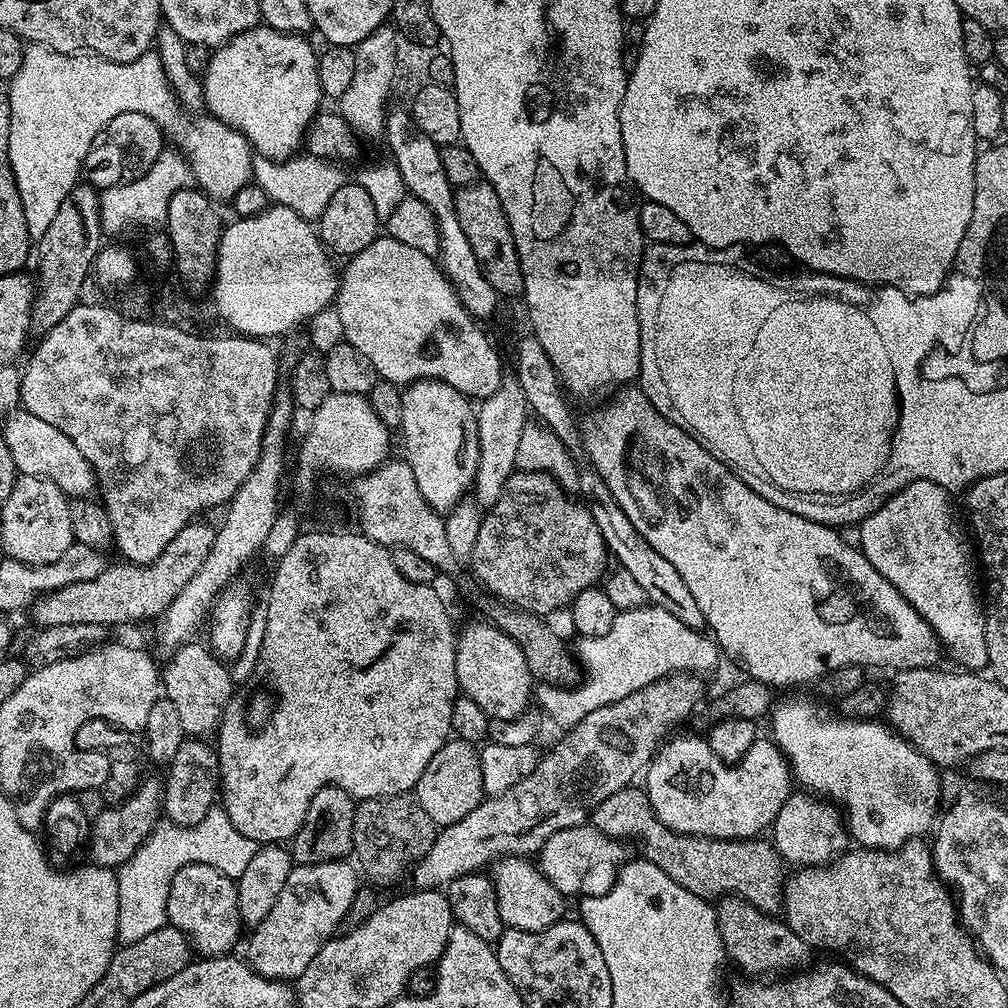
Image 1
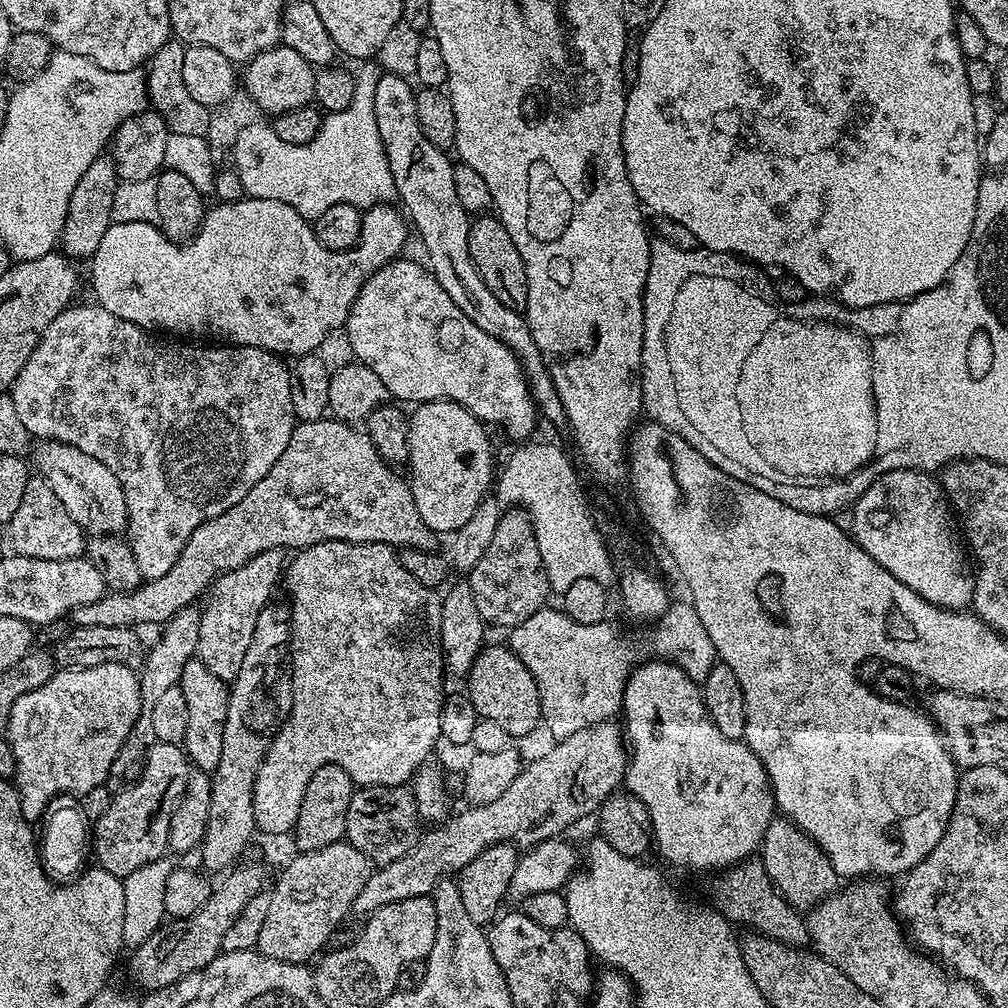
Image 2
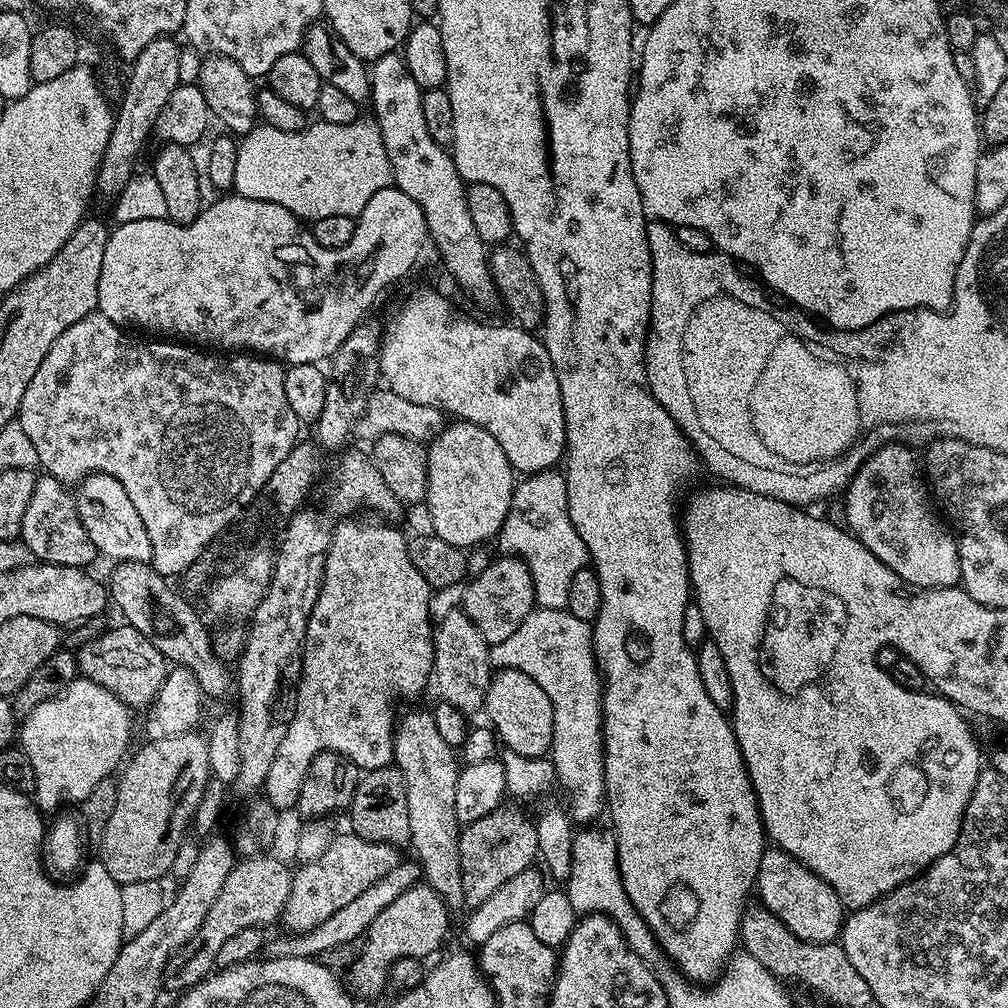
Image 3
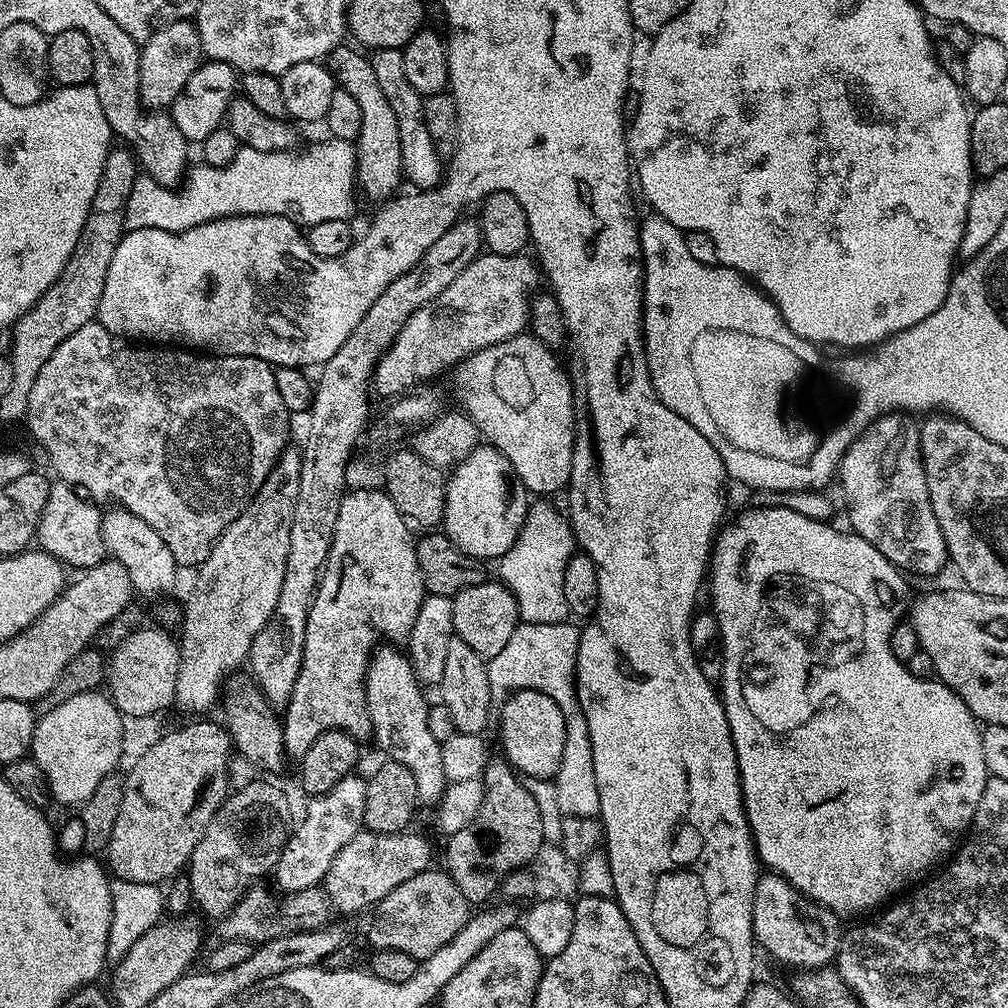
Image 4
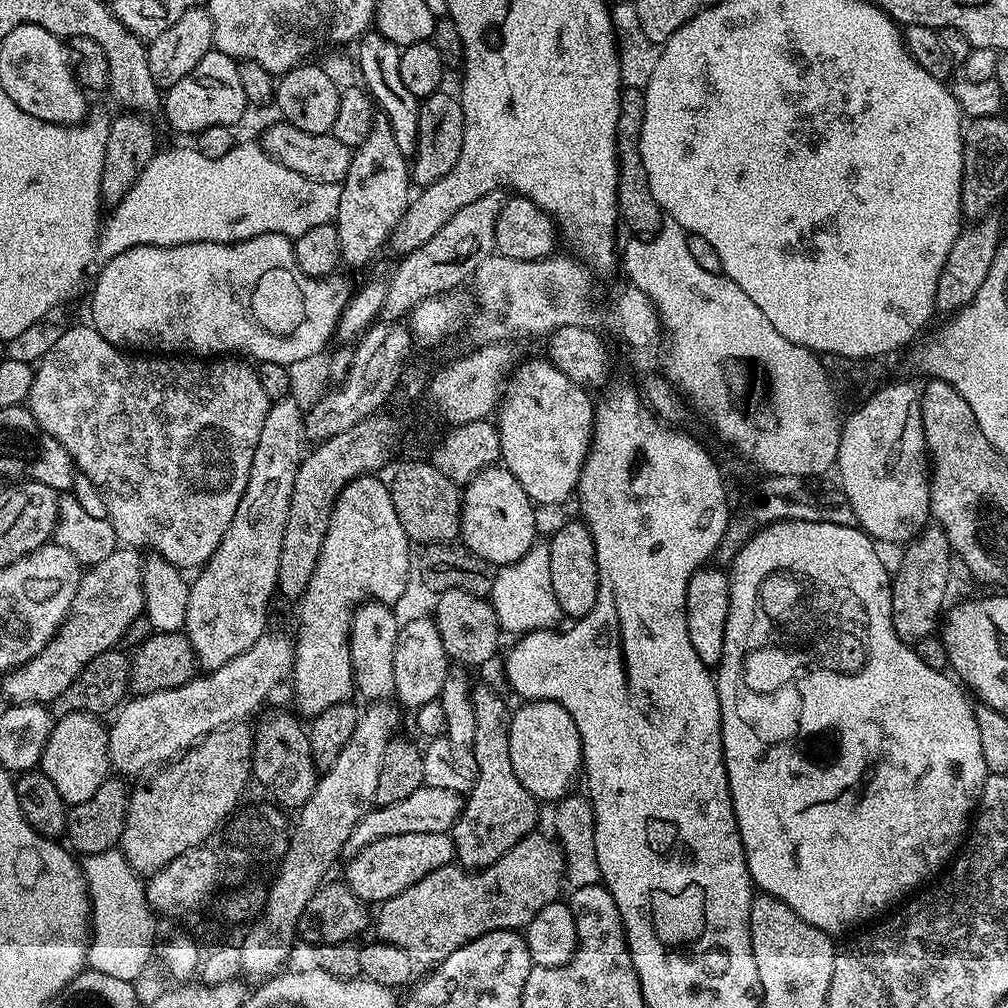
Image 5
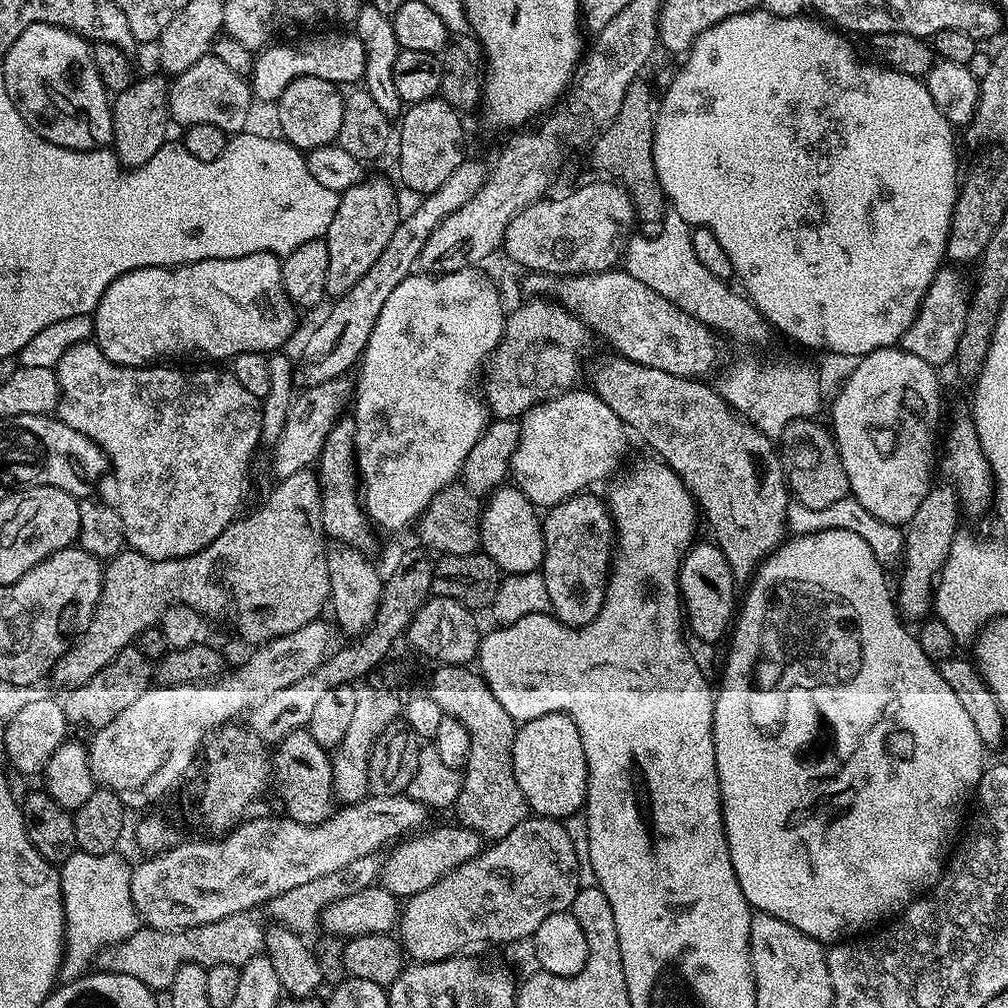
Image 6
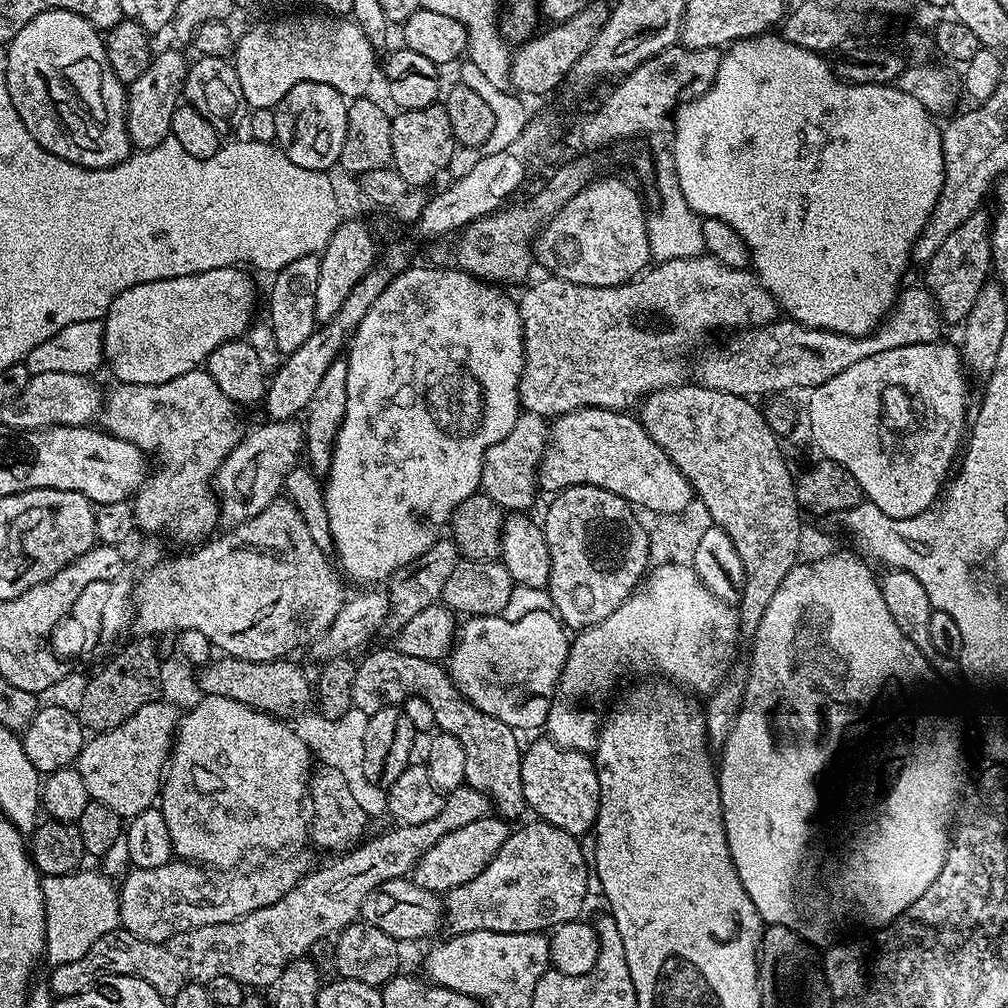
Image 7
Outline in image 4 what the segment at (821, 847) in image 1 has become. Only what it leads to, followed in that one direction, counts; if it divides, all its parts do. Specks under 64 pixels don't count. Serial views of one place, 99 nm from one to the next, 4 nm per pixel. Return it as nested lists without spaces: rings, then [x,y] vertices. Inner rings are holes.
[[[764,874],[757,879],[754,890],[752,935],[755,943],[764,948],[780,964],[788,968],[811,970],[831,965],[840,951],[841,921],[835,912],[803,896],[781,876]]]

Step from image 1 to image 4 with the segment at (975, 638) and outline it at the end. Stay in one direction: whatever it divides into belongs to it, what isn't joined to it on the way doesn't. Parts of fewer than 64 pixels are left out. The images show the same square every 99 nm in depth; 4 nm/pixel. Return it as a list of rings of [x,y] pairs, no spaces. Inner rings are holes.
[[[899,411],[878,417],[846,450],[838,469],[838,481],[848,499],[848,520],[851,531],[866,538],[874,550],[882,553],[891,564],[905,573],[917,572],[920,576],[936,576],[949,563],[948,547],[942,538],[942,526],[934,518],[930,494],[926,486],[924,460],[920,457],[920,430],[913,417]]]

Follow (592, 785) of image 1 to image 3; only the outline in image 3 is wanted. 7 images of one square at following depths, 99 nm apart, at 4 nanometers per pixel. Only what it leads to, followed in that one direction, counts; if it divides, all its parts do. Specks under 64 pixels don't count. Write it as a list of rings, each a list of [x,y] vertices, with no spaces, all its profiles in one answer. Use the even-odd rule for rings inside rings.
[[[411,863],[396,864],[394,870],[382,874],[382,878],[378,878],[378,882],[374,882],[374,886],[362,890],[362,894],[358,894],[358,898],[354,898],[354,902],[342,906],[342,910],[337,910],[335,914],[330,914],[330,918],[326,918],[326,922],[322,922],[322,926],[314,926],[314,930],[309,932],[283,934],[284,936],[278,937],[277,940],[269,939],[266,944],[267,955],[269,957],[317,958],[324,951],[332,950],[336,946],[357,940],[359,936],[365,935],[368,927],[374,922],[374,918],[378,918],[378,914],[382,910],[386,910],[386,906],[390,906],[390,902],[394,902],[402,894],[406,894],[406,890],[410,890],[421,879],[419,863]]]

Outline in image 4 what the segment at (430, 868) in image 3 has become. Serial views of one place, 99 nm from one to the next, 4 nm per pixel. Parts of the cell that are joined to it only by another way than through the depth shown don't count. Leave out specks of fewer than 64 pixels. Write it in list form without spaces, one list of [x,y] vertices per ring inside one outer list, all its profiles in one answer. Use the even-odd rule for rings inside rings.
[[[384,642],[373,648],[368,658],[368,669],[364,675],[366,706],[372,723],[371,739],[385,753],[387,759],[398,762],[410,770],[416,779],[416,794],[429,806],[439,801],[444,793],[446,781],[442,770],[441,741],[430,734],[428,722],[429,701],[424,700],[425,689],[412,673],[412,664],[399,647]]]

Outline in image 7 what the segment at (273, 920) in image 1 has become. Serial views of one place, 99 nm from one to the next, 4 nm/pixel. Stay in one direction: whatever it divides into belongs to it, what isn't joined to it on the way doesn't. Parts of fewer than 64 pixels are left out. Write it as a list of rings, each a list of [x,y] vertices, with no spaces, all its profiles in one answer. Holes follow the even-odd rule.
[[[495,814],[478,818],[478,822],[469,822],[458,830],[450,830],[450,834],[438,838],[438,842],[434,842],[434,846],[430,846],[430,850],[426,850],[422,858],[418,858],[418,862],[411,870],[410,879],[418,886],[422,886],[422,890],[447,894],[454,890],[454,886],[462,886],[462,882],[470,882],[478,878],[482,870],[486,870],[494,854],[502,850],[502,842],[506,842],[509,831],[509,821]]]

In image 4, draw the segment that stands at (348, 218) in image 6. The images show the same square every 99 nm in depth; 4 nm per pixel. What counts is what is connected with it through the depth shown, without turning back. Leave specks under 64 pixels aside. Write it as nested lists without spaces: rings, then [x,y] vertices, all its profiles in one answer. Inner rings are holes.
[[[341,46],[332,51],[327,57],[326,64],[336,79],[336,83],[346,94],[351,94],[358,102],[362,114],[362,130],[354,141],[356,145],[356,182],[359,191],[364,192],[368,200],[387,202],[401,191],[402,150],[398,138],[398,118],[390,106],[386,94],[382,94],[382,86],[378,83],[378,74],[374,74],[371,59],[363,51],[355,47]],[[360,51],[360,52],[355,52]],[[363,54],[365,56],[363,56]],[[400,188],[400,189],[399,189]]]

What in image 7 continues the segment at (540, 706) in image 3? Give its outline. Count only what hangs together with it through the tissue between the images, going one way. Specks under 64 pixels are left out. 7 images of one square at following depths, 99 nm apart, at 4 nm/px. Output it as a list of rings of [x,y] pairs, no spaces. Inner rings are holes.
[[[551,738],[543,739],[534,741],[529,748],[527,745],[520,758],[524,803],[540,815],[537,817],[543,823],[558,826],[571,836],[583,837],[583,832],[593,831],[600,805],[593,757],[588,752],[558,746]]]

